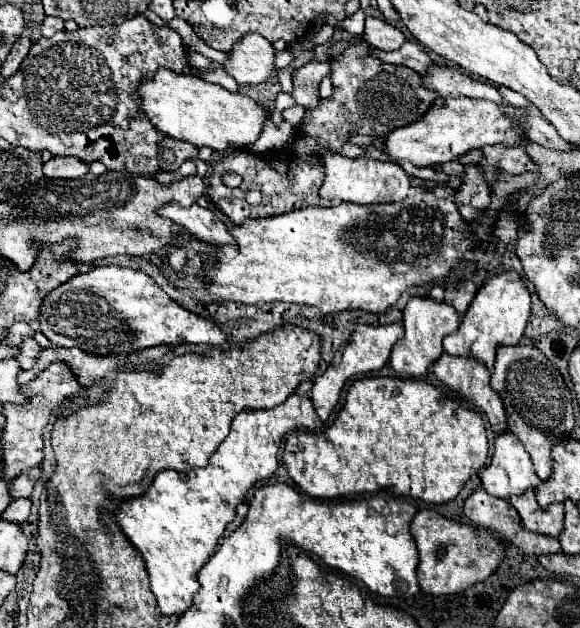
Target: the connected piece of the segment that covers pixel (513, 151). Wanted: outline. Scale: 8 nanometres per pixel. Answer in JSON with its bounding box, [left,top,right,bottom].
[482,145,538,175]

